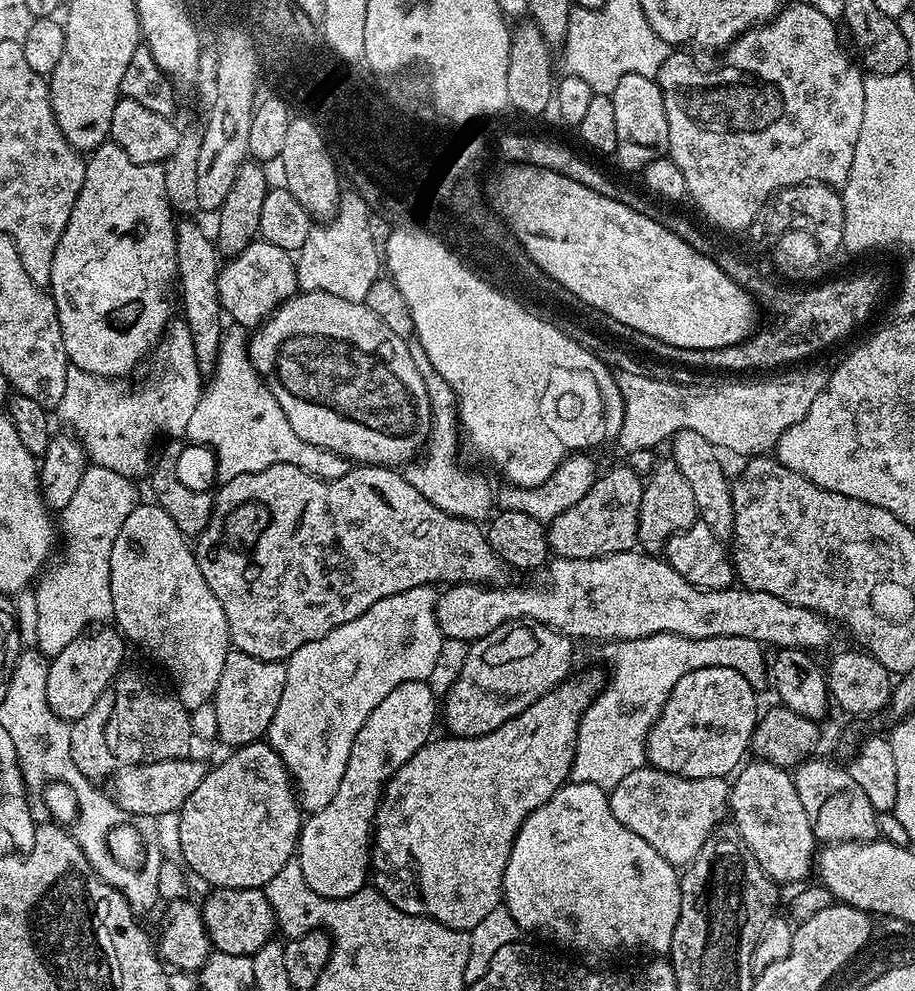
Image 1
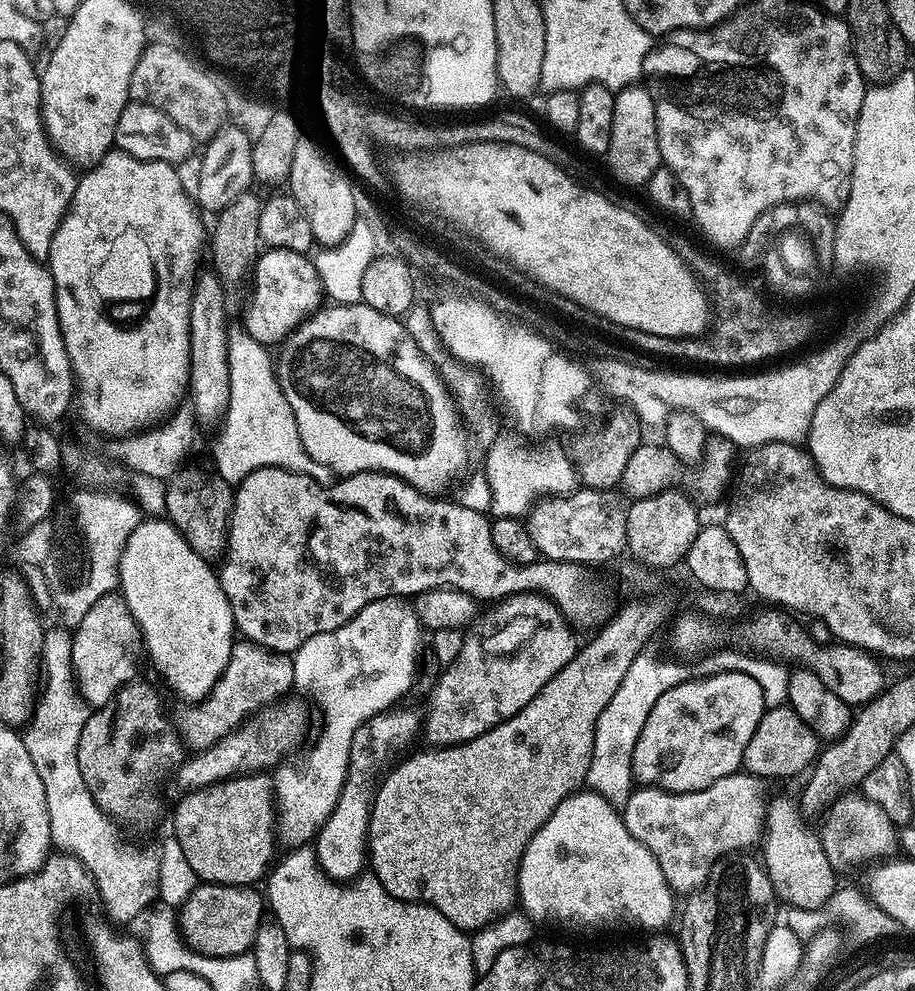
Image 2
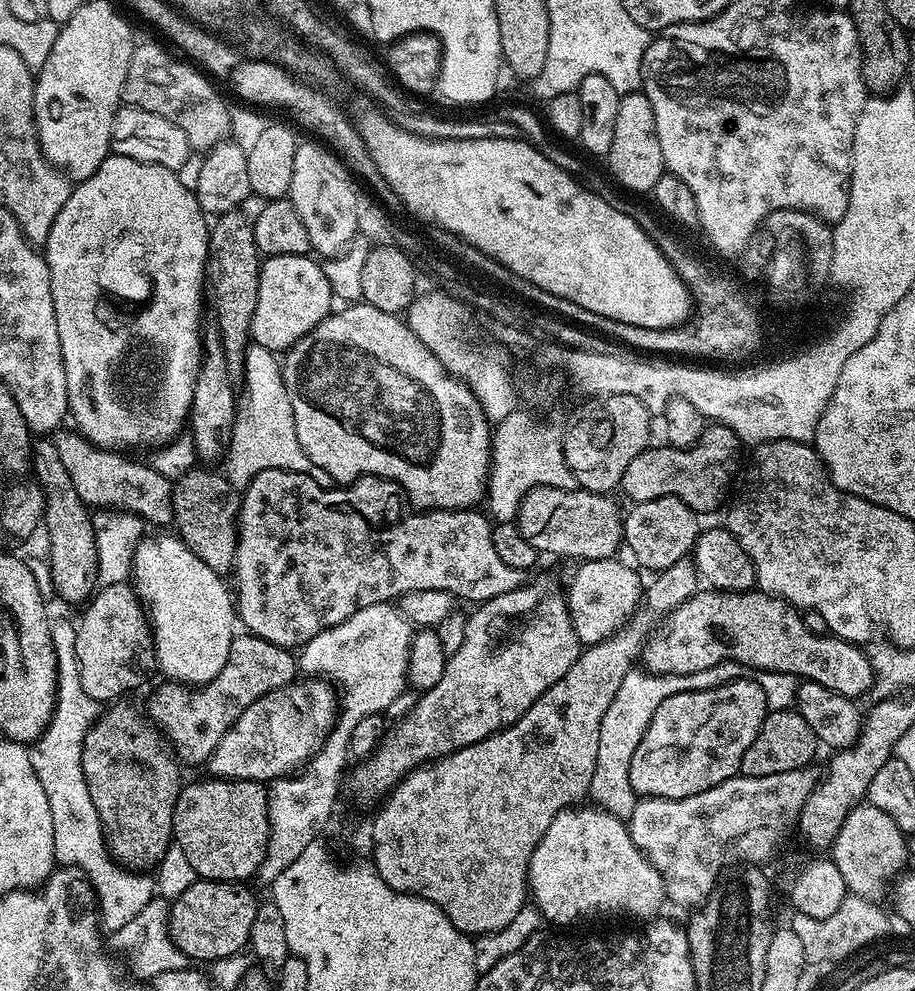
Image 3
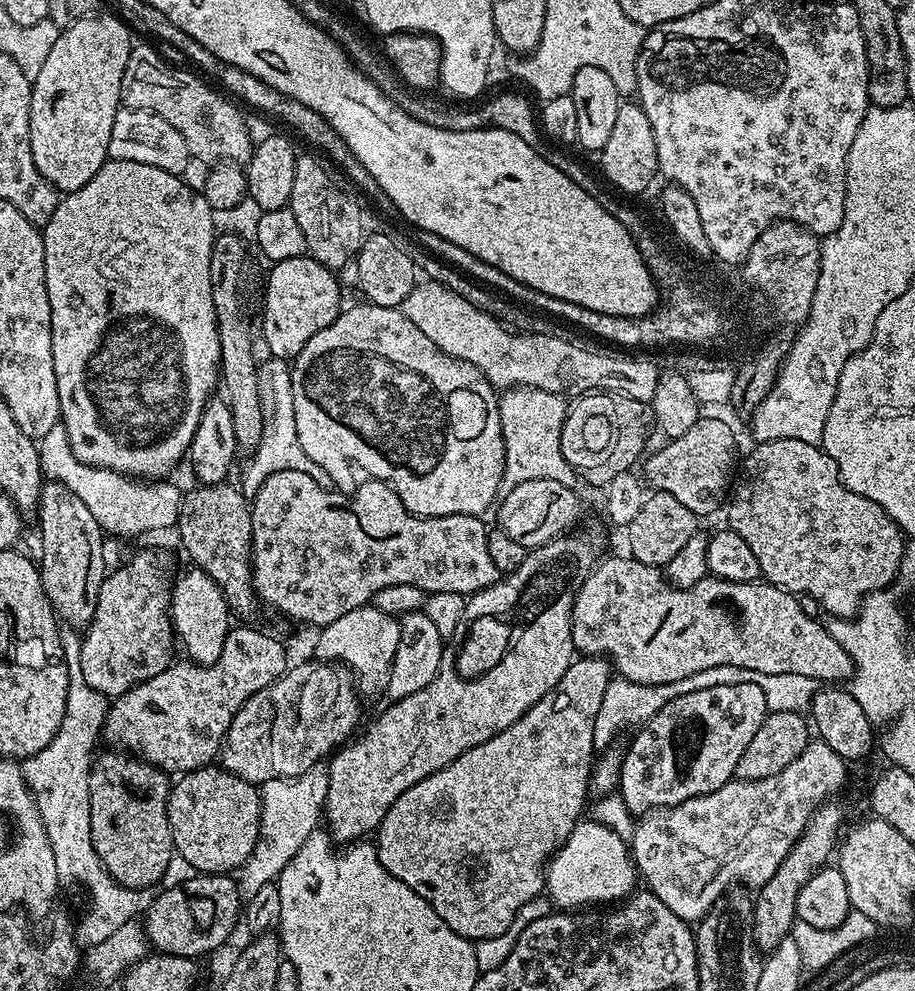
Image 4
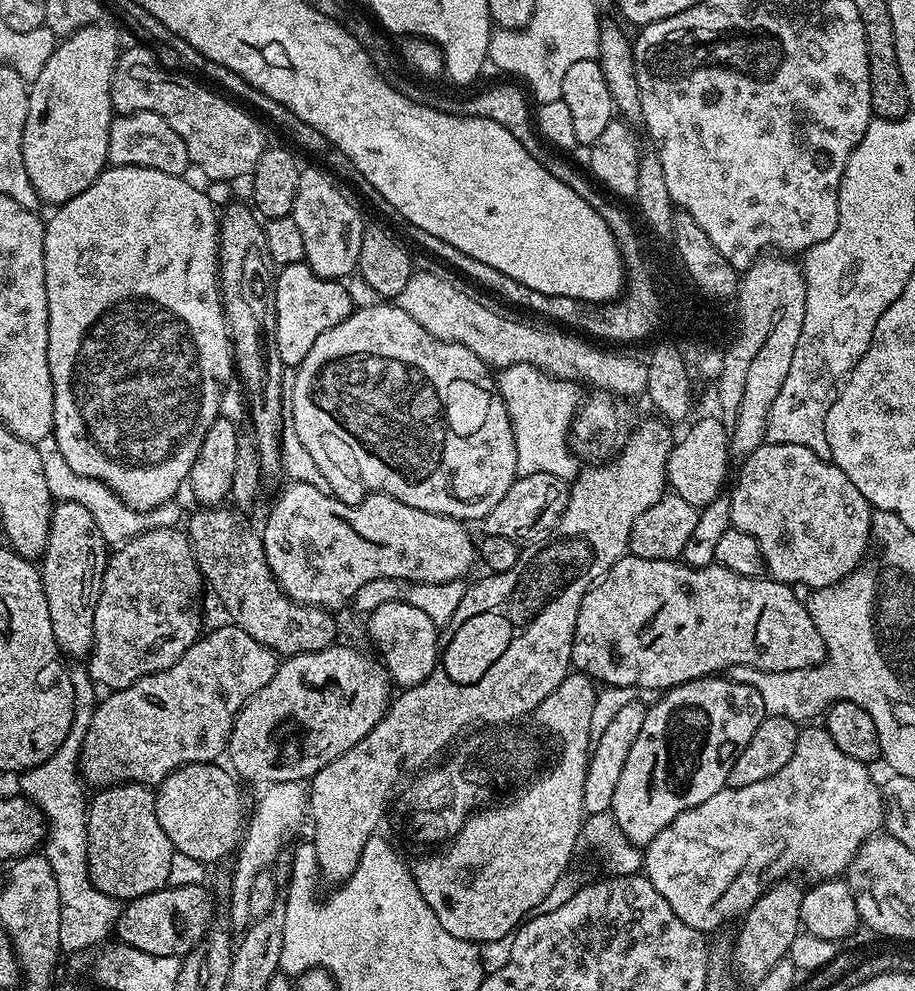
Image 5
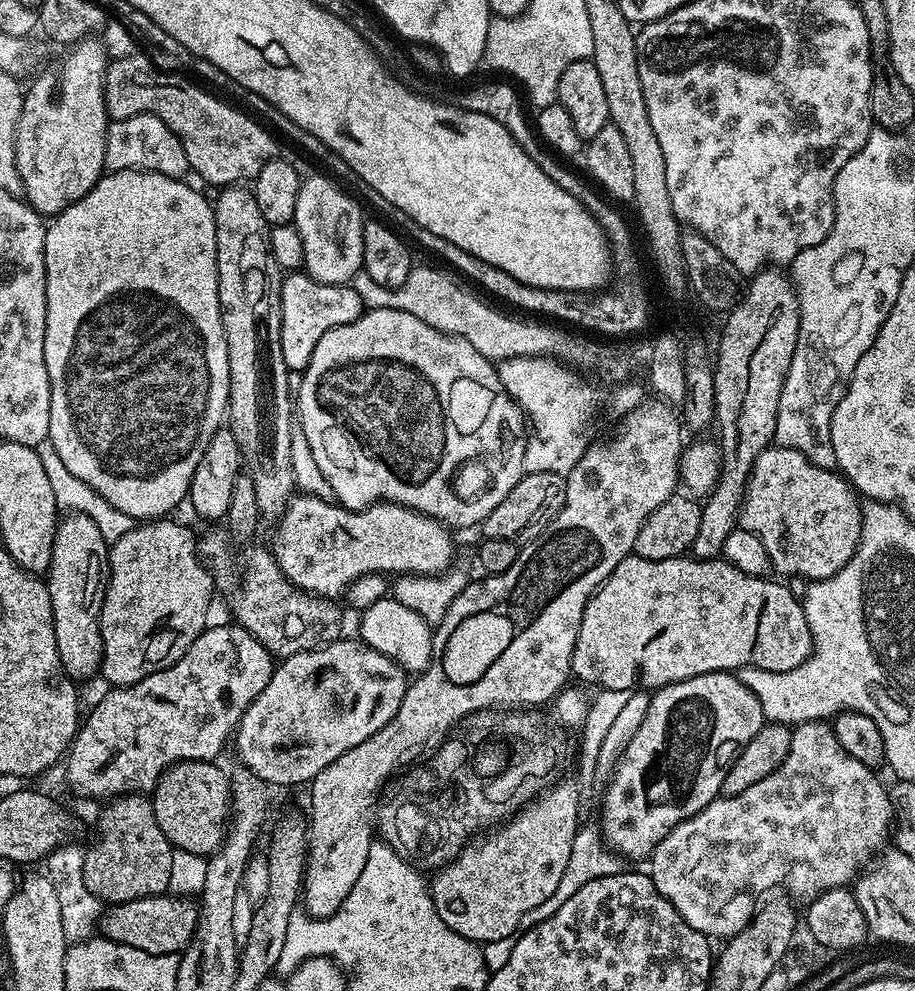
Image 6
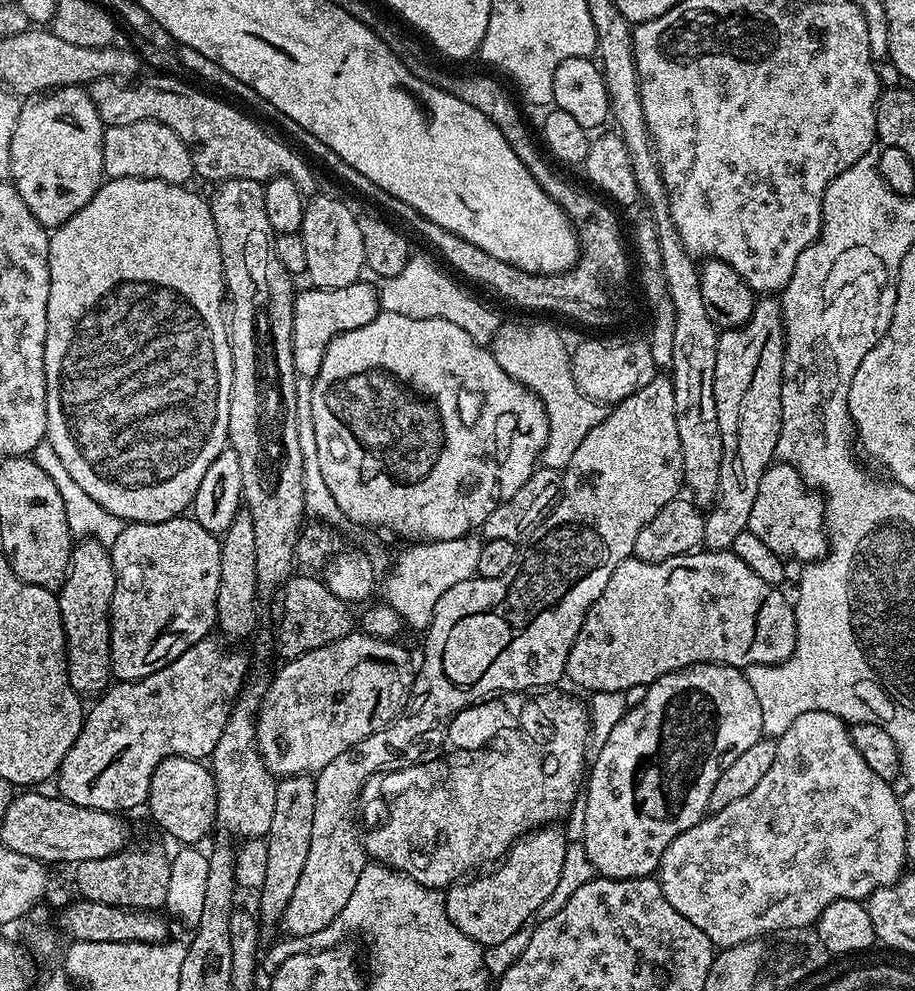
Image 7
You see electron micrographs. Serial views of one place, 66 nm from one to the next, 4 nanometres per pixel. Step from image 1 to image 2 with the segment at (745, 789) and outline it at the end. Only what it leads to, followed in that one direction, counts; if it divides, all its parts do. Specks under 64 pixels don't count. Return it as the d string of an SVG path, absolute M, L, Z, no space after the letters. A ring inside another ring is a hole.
M780 796L767 801L762 819L762 863L767 872L777 901L791 907L816 910L822 907L827 898L838 887L836 872L832 869L829 849L820 841L817 829L807 824L805 813L801 812L795 799L787 800Z

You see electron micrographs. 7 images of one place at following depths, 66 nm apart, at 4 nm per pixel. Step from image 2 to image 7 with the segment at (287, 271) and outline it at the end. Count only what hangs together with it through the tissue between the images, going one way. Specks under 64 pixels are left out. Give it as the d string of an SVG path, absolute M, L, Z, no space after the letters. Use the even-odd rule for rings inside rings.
M364 282L338 289L306 288L305 292L297 291L292 302L292 353L297 377L314 378L322 366L326 346L330 346L333 338L374 322L382 309L379 291Z

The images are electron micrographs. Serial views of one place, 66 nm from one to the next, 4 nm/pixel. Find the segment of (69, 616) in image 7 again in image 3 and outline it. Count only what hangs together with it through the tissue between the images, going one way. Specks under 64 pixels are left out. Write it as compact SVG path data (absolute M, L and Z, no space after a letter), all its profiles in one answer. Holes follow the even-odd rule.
M36 438L31 441L30 468L31 471L36 471L35 483L44 491L42 528L43 531L48 531L48 572L52 575L52 584L62 599L76 604L80 599L83 601L98 584L96 532L92 529L89 507L78 490L74 490L74 482L70 482L70 474L62 466L62 458L58 458L53 439Z

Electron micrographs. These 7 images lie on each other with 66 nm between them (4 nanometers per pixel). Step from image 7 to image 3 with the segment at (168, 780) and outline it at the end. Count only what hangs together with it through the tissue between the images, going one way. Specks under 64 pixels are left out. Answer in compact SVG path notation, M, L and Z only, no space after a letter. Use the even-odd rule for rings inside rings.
M207 778L185 783L174 806L172 835L174 844L182 848L183 854L202 880L227 880L248 882L260 871L268 849L268 790L258 780L226 780Z

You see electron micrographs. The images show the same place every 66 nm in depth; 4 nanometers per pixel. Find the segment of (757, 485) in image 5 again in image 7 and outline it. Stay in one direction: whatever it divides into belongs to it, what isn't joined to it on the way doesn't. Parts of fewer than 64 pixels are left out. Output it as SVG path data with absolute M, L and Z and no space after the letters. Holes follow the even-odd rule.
M783 462L773 463L771 468L762 474L762 482L758 482L758 490L751 497L752 505L748 508L747 531L758 534L774 554L778 554L785 561L798 560L801 562L815 562L824 559L828 554L828 534L824 527L824 497L815 488L808 487L804 479L798 474L794 466Z

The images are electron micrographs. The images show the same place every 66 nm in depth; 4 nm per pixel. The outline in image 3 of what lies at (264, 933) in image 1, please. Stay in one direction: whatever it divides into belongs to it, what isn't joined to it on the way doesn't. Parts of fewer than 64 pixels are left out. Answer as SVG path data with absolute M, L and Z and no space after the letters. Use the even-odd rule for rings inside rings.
M202 880L181 887L168 909L168 933L189 961L215 962L243 953L249 947L258 898L240 882Z

